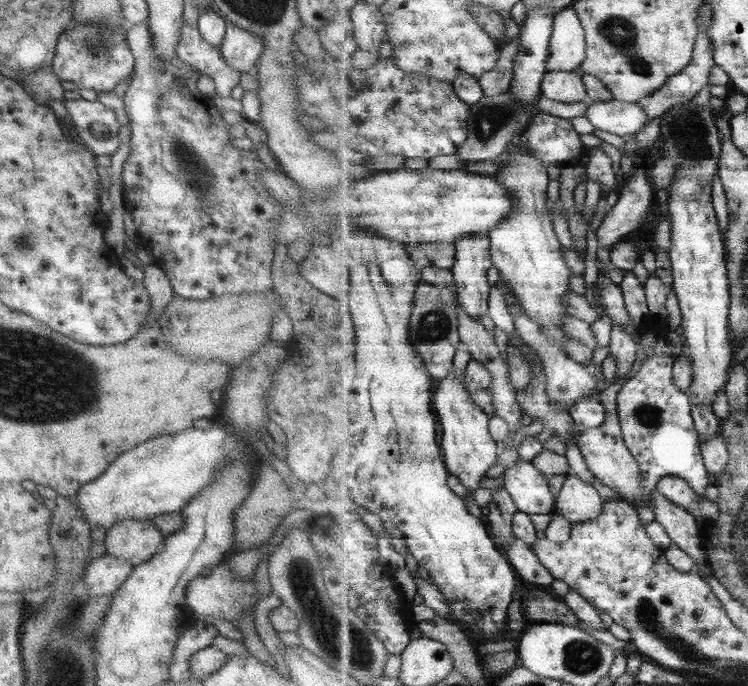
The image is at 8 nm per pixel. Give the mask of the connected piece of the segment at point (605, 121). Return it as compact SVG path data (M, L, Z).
M614 99L610 102L590 103L587 118L598 130L605 130L623 138L630 138L650 124L648 110L640 104Z

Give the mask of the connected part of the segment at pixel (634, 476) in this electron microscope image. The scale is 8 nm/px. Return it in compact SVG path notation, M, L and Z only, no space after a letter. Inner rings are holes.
M619 382L612 384L610 387L601 392L600 398L602 404L606 406L606 423L599 428L587 429L586 431L580 434L579 447L582 450L583 456L588 464L589 470L599 478L603 483L611 487L613 490L617 491L622 497L622 500L631 503L637 509L640 505L648 505L651 510L655 509L655 496L656 493L651 493L648 495L644 488L644 474L643 468L640 466L639 459L636 458L636 455L631 451L631 448L627 446L627 440L623 432L623 427L621 426L621 418L618 411L618 398L621 390L624 388L625 383L620 384Z

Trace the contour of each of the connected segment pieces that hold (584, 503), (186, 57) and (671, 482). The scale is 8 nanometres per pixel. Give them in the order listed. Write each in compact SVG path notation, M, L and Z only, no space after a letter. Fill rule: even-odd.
M570 475L557 498L555 512L574 523L585 523L602 517L605 504L594 485L584 482L578 475Z
M184 20L181 28L180 41L176 45L178 58L210 76L215 82L217 96L230 96L232 88L240 82L240 71L224 61L219 47L204 41L197 26L191 26Z
M667 476L662 478L658 482L657 490L675 504L688 510L694 517L707 517L715 521L721 515L721 509L717 502L711 502L705 497L699 496L694 487L682 477Z

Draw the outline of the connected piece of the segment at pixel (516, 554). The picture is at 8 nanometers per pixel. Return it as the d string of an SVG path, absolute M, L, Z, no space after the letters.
M514 539L508 543L506 555L517 568L523 582L528 582L538 588L549 589L557 578L541 561L532 546L522 539Z

